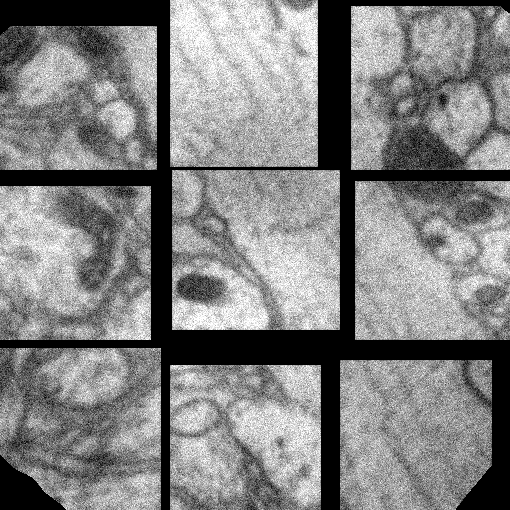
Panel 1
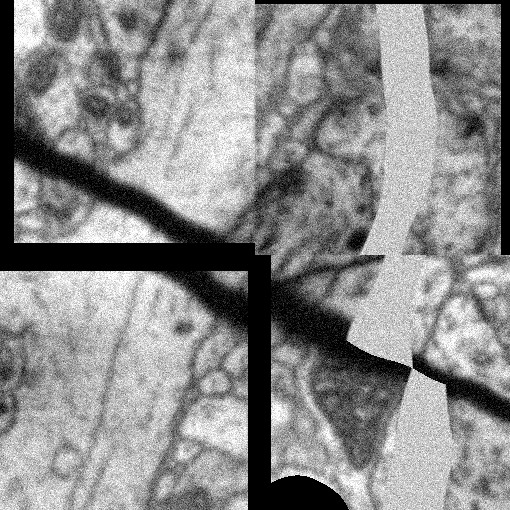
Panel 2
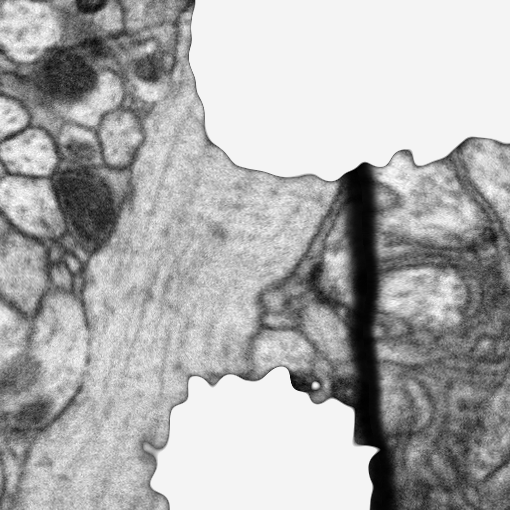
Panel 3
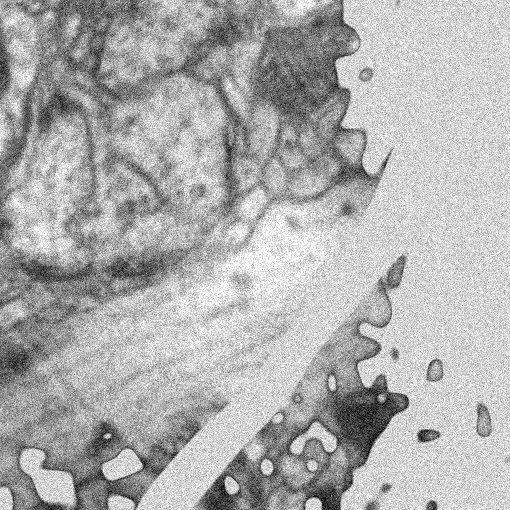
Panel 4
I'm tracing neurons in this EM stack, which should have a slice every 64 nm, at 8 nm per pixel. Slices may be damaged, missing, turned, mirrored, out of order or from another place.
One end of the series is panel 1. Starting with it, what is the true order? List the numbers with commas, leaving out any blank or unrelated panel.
1, 3, 4, 2

